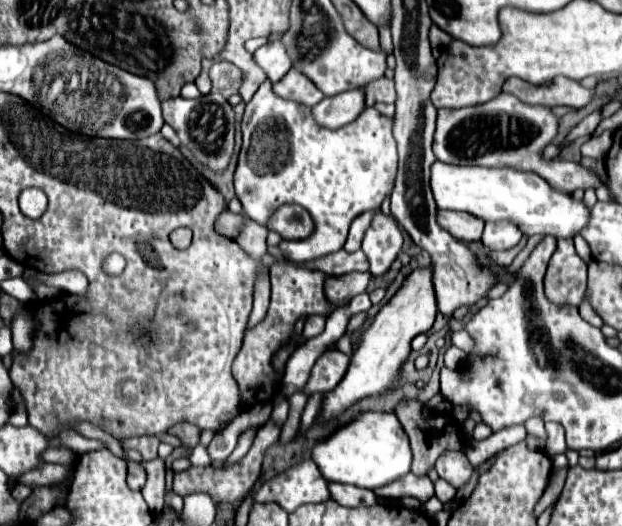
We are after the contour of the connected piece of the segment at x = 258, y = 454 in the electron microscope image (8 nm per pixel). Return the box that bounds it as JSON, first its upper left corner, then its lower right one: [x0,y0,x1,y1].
[173,421,279,507]

